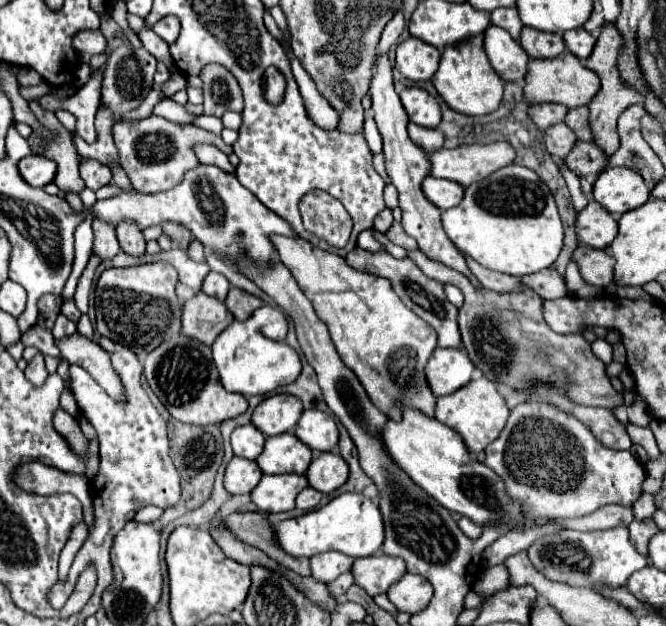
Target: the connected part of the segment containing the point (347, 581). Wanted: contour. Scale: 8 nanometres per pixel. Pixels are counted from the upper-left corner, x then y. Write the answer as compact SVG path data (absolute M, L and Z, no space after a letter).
M350 571L340 575L335 581L327 584L329 592L335 598L344 595L348 588L354 584L354 577Z

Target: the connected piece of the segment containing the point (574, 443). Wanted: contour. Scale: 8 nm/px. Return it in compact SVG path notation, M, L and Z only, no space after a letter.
M530 400L512 408L506 428L486 448L484 464L504 478L508 494L522 502L530 520L576 518L606 504L632 506L646 478L644 466L630 452L602 446L572 414Z

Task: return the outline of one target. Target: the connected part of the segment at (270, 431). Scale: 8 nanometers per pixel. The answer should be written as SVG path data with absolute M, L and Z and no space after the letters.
M274 394L260 402L252 414L252 424L264 436L292 432L304 412L302 402L292 394Z

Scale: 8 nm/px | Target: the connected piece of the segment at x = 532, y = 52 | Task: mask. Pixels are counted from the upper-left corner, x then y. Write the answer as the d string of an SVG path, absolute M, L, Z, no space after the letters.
M530 26L522 28L520 44L530 58L556 58L564 50L564 42L560 34L540 32Z

